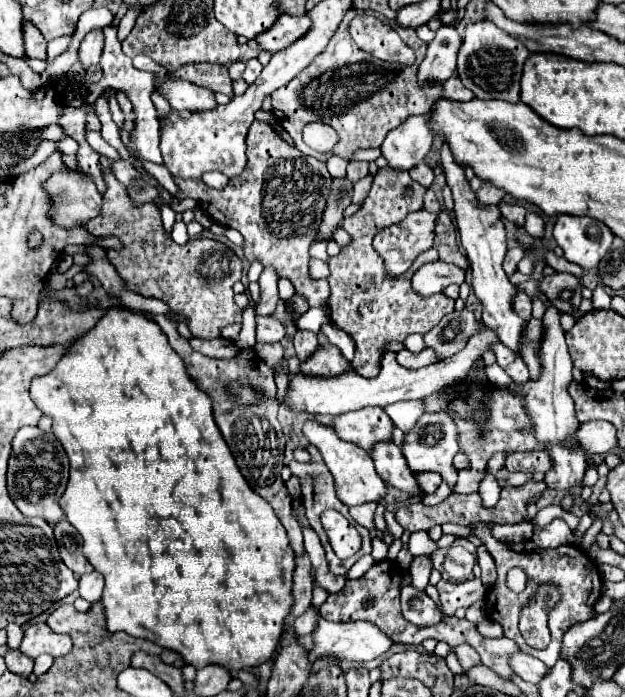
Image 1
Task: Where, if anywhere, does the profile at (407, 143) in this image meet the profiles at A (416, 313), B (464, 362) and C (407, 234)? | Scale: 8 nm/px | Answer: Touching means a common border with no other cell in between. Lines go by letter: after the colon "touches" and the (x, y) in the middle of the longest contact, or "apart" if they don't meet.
A: touches (398, 168)
B: apart
C: apart

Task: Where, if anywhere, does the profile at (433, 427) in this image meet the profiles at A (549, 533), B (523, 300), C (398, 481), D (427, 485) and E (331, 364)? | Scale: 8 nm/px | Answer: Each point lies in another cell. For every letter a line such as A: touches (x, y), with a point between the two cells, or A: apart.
A: apart
B: apart
C: touches (406, 463)
D: touches (434, 473)
E: apart

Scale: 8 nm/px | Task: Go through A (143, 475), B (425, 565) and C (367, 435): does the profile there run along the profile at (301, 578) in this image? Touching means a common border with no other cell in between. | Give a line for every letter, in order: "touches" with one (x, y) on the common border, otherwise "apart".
A: touches (292, 586)
B: apart
C: apart

